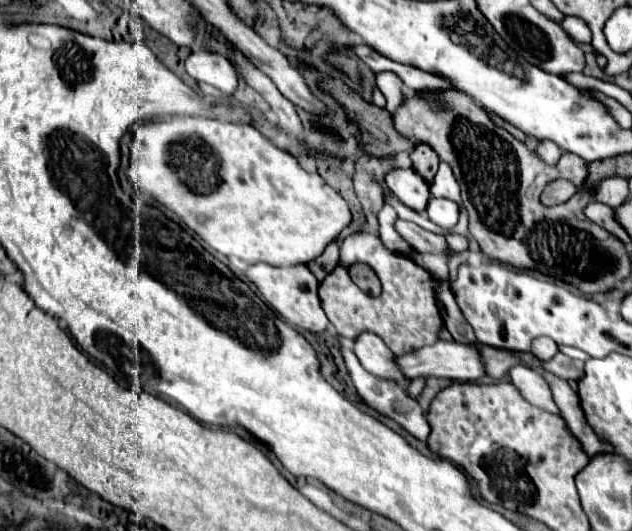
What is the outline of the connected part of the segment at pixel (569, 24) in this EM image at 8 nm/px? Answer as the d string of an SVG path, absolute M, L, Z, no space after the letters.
M564 17L564 21L561 22L561 26L577 43L591 43L591 30L588 25L582 21L582 19L576 19L576 17Z

